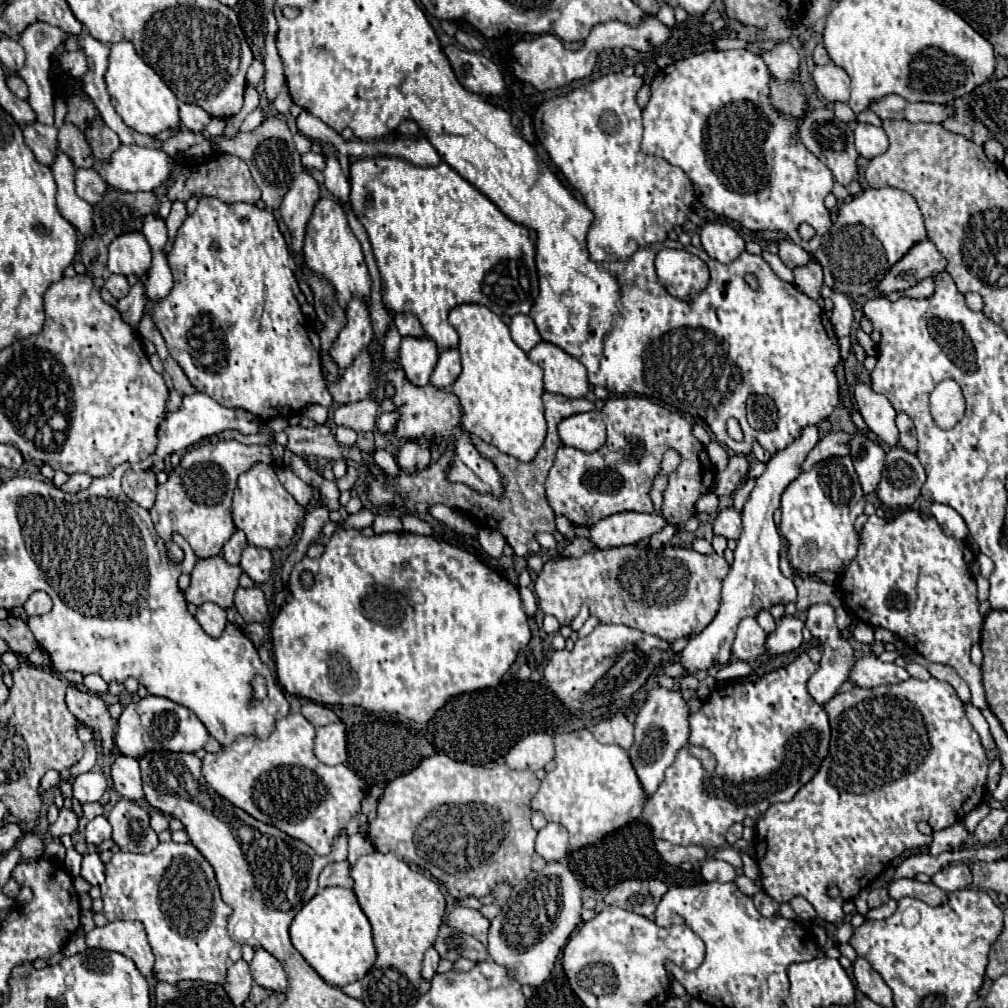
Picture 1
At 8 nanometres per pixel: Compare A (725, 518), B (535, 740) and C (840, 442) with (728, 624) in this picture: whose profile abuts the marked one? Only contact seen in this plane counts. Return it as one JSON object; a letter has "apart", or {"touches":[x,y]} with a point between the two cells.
{"A":{"touches":[741,525]},"B":"apart","C":{"touches":[809,452]}}

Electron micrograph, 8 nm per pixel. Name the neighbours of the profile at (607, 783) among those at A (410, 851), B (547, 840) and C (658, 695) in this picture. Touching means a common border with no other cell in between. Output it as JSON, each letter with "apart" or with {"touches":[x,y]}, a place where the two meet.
{"A":{"touches":[532,797]},"B":{"touches":[564,828]},"C":{"touches":[636,773]}}

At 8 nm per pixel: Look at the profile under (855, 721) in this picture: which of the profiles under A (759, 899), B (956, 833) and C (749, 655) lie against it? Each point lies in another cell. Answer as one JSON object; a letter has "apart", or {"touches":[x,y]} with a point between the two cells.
{"A":{"touches":[770,896]},"B":{"touches":[947,826]},"C":"apart"}

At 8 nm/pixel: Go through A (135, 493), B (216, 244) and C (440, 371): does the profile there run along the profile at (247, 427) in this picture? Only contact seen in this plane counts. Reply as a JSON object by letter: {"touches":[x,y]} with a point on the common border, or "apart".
{"A":{"touches":[136,470]},"B":{"touches":[231,408]},"C":"apart"}

